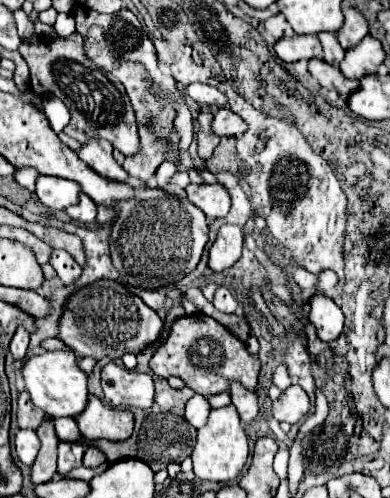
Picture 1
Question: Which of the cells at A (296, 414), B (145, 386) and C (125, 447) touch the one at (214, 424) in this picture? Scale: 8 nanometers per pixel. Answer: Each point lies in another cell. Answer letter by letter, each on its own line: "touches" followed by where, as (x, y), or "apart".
A: apart
B: apart
C: touches (193, 442)

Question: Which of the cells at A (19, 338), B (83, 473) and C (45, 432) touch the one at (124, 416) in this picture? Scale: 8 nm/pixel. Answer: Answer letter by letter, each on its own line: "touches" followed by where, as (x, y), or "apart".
A: apart
B: apart
C: apart

